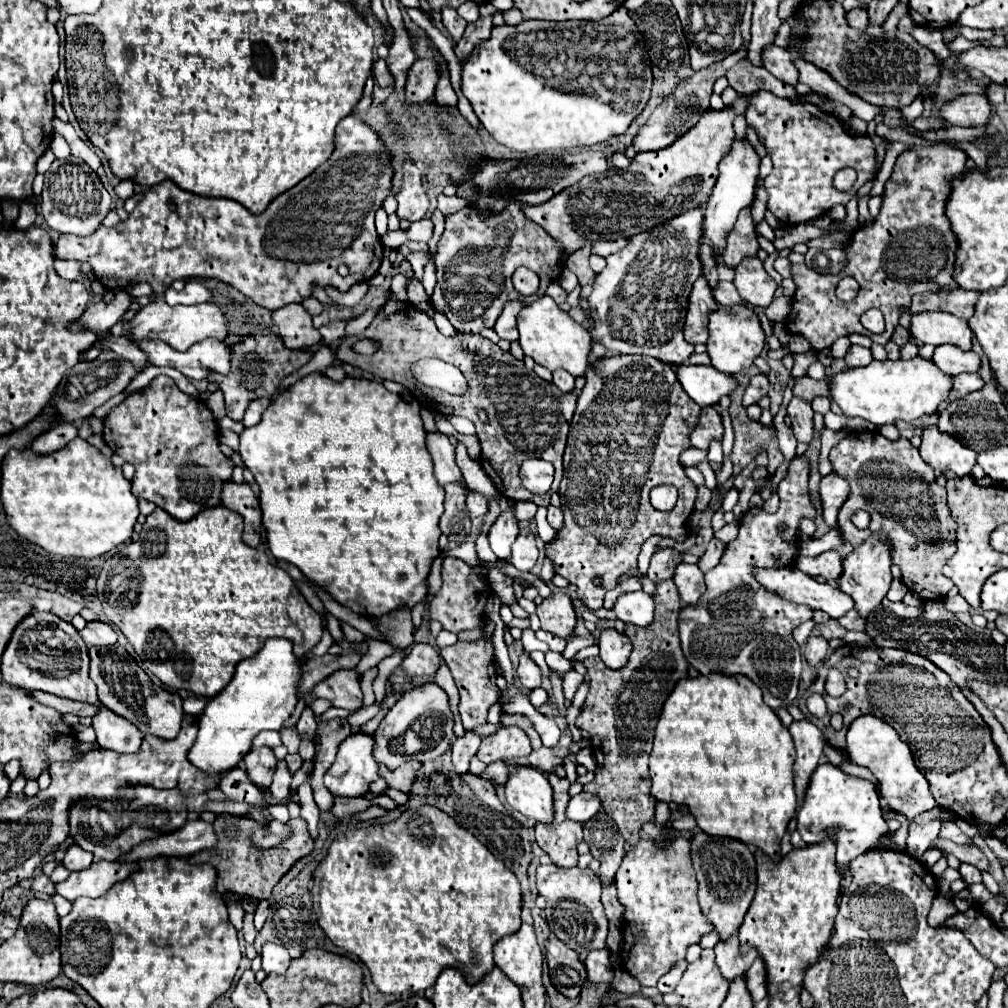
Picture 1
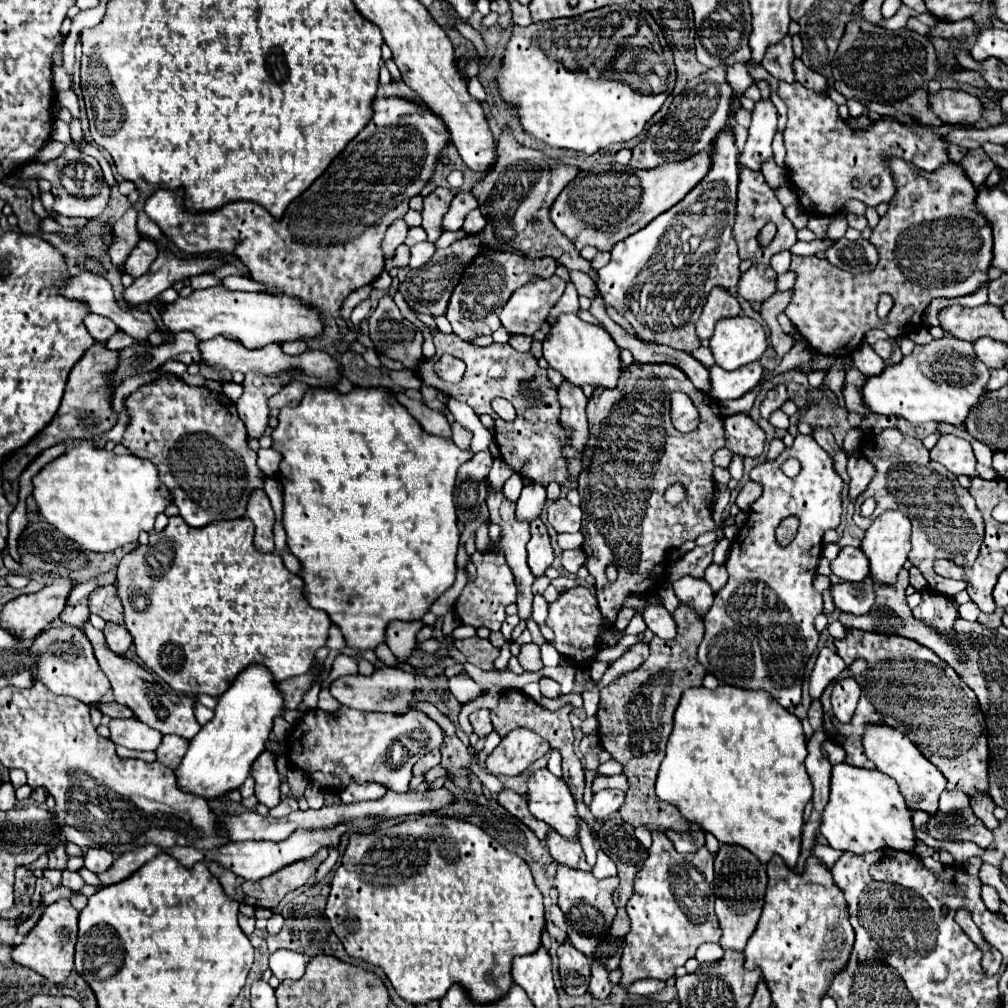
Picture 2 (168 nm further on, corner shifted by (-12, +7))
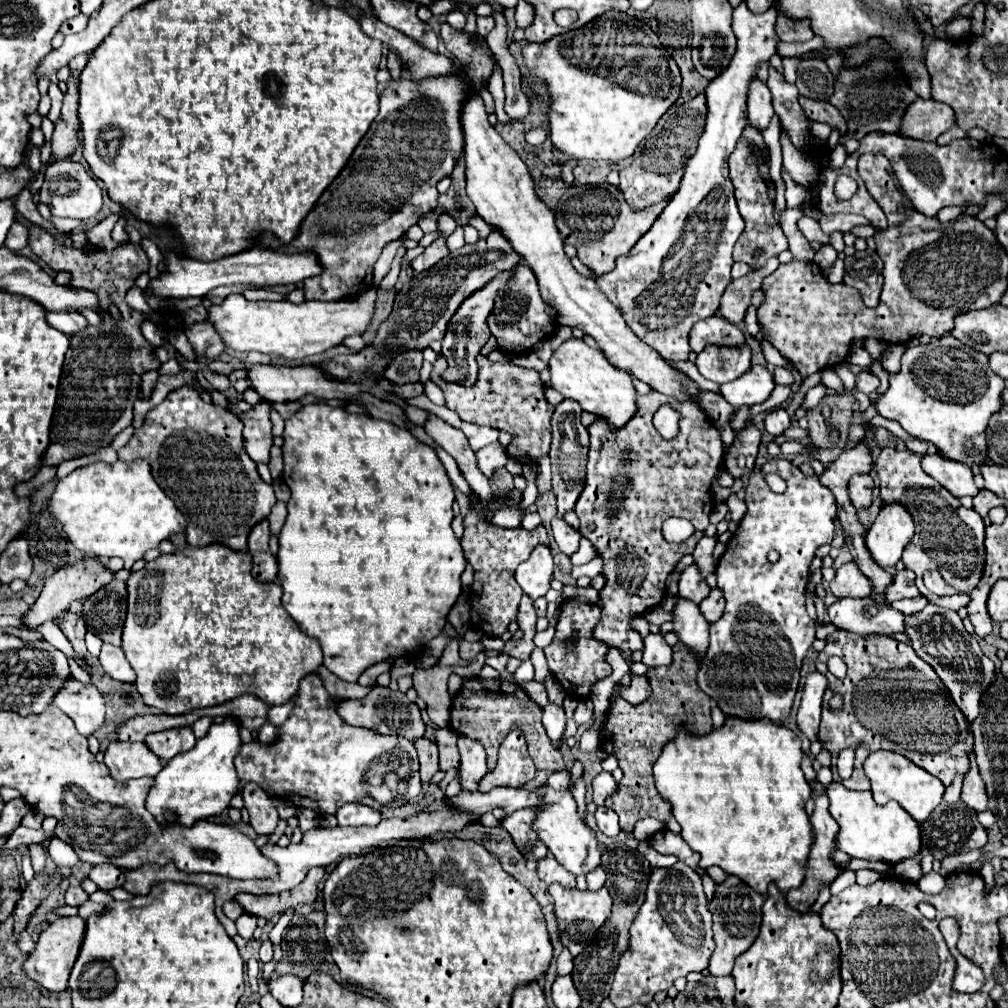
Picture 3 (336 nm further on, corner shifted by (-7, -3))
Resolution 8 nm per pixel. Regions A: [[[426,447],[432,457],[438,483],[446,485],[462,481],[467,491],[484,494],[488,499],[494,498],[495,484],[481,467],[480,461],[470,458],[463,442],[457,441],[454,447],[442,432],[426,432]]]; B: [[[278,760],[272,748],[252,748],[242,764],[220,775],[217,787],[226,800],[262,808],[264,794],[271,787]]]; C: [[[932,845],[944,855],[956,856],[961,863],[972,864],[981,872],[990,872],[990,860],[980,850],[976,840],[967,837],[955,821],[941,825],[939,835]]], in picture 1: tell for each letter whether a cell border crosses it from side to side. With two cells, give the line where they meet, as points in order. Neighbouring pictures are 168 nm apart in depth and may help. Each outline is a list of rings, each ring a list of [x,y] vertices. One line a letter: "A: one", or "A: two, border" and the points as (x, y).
A: two, border (454, 447), (453, 458), (460, 470), (463, 481)
B: two, border (242, 763), (248, 778), (264, 792)
C: two, border (938, 837), (948, 839), (957, 844), (971, 845), (975, 843)

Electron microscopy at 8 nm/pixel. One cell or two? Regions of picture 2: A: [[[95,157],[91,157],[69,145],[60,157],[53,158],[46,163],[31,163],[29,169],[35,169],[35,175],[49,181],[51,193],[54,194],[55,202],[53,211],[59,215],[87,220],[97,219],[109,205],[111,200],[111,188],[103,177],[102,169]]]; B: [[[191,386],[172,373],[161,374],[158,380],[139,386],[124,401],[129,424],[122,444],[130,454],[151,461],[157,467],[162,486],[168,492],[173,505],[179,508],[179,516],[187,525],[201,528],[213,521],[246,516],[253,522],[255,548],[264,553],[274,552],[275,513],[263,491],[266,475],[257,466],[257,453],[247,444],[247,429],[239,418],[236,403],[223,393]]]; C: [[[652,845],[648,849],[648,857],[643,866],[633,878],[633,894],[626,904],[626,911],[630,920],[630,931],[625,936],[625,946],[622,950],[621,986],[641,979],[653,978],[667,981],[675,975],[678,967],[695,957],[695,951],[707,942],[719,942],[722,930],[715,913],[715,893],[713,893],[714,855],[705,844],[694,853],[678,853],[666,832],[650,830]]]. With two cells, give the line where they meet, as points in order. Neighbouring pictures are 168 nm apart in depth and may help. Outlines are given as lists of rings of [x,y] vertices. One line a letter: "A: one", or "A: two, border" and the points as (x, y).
A: one
B: two, border (262, 488), (256, 488), (249, 495), (245, 506), (246, 515)
C: one

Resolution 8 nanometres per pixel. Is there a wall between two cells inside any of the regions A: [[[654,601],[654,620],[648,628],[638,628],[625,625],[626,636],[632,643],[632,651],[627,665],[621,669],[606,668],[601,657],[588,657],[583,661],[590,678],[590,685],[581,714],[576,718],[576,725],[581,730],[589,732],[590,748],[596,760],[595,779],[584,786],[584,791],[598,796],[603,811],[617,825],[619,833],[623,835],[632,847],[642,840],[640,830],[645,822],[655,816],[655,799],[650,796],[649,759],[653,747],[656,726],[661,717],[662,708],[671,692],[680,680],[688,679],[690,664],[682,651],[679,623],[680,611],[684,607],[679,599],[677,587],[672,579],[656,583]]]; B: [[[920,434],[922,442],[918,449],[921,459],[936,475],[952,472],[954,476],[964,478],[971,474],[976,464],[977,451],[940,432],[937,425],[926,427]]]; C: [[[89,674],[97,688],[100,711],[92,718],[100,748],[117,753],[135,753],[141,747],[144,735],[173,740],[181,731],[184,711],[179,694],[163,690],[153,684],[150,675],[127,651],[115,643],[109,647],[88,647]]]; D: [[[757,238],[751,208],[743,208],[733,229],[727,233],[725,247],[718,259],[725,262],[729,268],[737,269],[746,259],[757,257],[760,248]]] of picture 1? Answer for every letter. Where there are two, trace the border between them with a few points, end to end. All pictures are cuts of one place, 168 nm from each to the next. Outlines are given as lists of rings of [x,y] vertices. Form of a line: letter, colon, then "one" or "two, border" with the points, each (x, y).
A: one
B: one
C: two, border (100, 707), (104, 706), (128, 719), (144, 734)
D: one

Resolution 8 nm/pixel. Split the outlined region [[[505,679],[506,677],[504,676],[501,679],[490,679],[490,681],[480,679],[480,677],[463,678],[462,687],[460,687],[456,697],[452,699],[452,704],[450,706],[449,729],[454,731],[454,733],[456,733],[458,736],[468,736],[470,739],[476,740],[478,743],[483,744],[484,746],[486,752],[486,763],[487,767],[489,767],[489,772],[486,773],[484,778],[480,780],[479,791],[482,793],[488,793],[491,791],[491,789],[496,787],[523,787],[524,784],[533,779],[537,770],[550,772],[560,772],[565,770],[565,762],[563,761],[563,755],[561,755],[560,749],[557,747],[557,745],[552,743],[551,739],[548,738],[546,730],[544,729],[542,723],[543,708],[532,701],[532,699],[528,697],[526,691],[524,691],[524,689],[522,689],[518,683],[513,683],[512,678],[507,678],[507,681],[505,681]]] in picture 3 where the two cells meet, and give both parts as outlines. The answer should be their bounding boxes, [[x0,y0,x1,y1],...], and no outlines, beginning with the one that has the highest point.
[[449,678,565,772],[479,728,536,793]]

